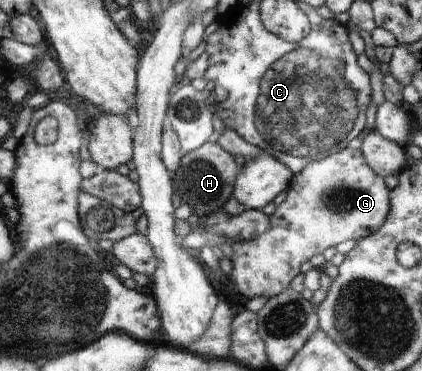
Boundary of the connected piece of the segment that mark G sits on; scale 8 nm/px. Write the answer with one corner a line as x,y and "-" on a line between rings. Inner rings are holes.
343,147
339,152
309,162
289,187
287,198
268,216
269,230
248,241
235,241
231,248
232,270
229,278
243,296
276,297
292,288
301,266
317,254
325,254
341,242
359,241
384,224
389,214
389,188
369,166
361,150

